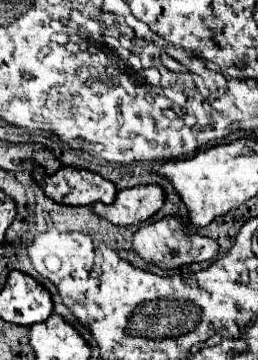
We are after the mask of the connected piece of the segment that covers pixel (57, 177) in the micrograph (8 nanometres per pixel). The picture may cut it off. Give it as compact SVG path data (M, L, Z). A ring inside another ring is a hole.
M35 167L33 179L43 187L49 199L65 205L93 205L97 201L113 203L117 197L115 183L87 169L61 167L57 173L47 175L43 167Z

